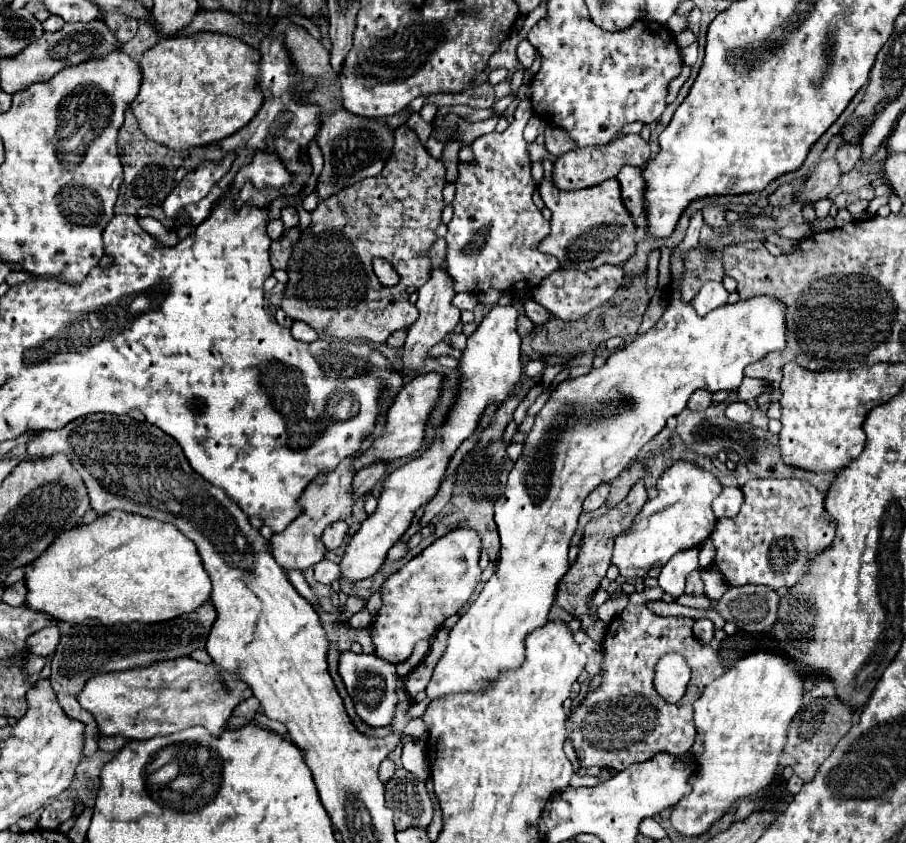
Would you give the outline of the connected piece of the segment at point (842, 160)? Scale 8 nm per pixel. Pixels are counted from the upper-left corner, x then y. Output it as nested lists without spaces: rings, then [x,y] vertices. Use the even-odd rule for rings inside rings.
[[[841,145],[837,149],[837,153],[835,153],[835,159],[837,159],[839,167],[841,167],[841,173],[849,173],[857,165],[859,157],[861,157],[861,145],[857,145],[857,147]]]

